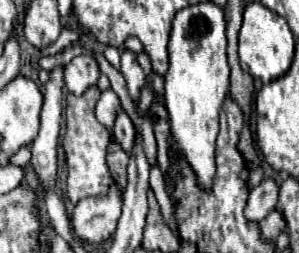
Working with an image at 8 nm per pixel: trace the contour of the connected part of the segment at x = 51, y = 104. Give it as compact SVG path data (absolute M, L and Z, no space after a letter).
M54 68L50 72L50 80L46 82L42 126L32 142L32 164L44 188L54 188L56 184L56 142L62 114L62 84L62 68Z

